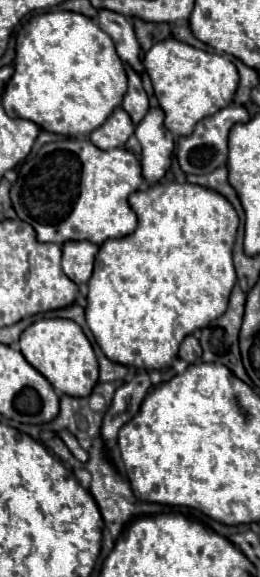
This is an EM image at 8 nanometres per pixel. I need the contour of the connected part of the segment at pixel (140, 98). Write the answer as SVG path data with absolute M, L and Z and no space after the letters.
M125 65L125 69L127 69L127 77L129 77L129 89L127 89L125 99L123 99L123 109L129 113L131 121L137 125L145 117L145 113L149 111L147 93L143 91L141 77L129 65Z

